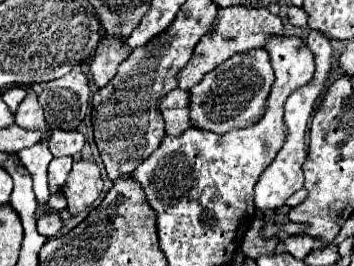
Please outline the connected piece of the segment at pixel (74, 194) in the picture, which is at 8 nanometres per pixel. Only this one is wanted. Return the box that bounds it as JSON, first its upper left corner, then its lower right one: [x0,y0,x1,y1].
[61,159,103,215]

